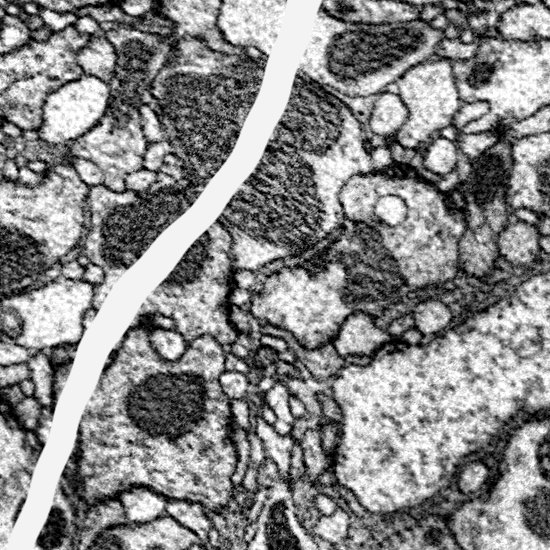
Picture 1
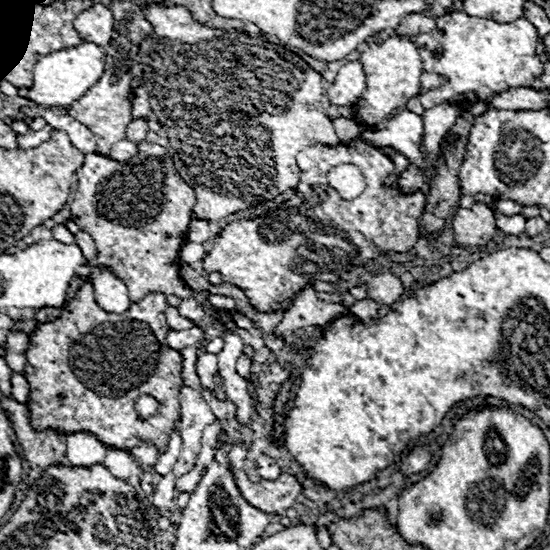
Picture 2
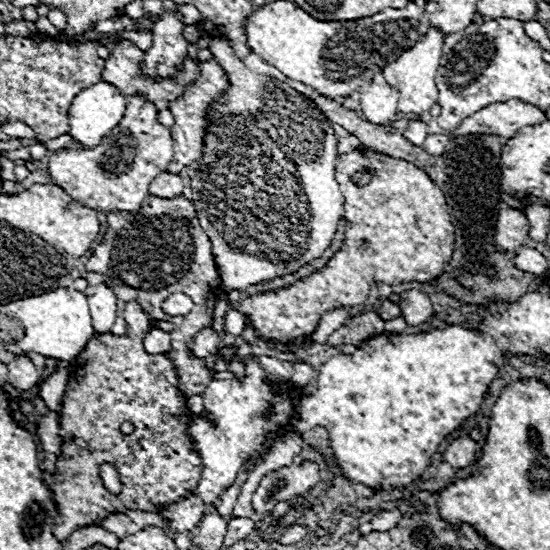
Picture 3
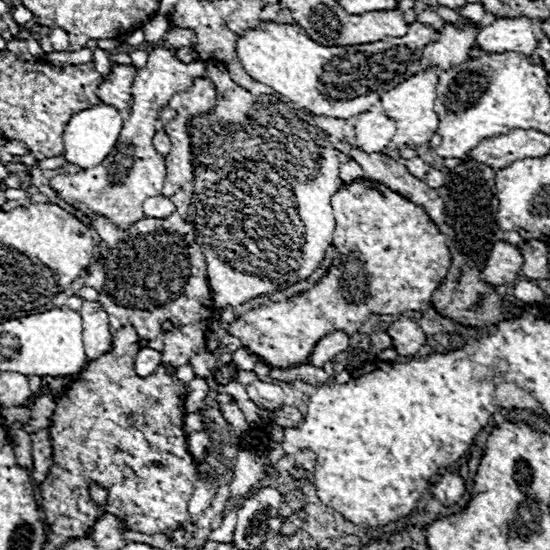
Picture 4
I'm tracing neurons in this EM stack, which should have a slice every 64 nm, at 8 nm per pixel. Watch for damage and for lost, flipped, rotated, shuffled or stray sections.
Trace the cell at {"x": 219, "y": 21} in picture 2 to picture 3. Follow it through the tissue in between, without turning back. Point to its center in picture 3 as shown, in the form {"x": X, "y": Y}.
{"x": 224, "y": 0}

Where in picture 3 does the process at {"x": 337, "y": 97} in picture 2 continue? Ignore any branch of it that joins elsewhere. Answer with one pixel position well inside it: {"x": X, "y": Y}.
{"x": 379, "y": 103}

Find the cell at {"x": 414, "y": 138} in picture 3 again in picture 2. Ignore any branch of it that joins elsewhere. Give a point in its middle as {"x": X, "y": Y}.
{"x": 404, "y": 132}

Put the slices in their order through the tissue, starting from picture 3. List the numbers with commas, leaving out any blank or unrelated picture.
3, 4, 1, 2

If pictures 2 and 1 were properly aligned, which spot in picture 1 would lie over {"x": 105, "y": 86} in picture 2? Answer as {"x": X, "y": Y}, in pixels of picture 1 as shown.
{"x": 111, "y": 119}

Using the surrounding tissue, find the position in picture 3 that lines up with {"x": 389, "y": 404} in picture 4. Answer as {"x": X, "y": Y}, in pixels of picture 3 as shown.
{"x": 398, "y": 375}

